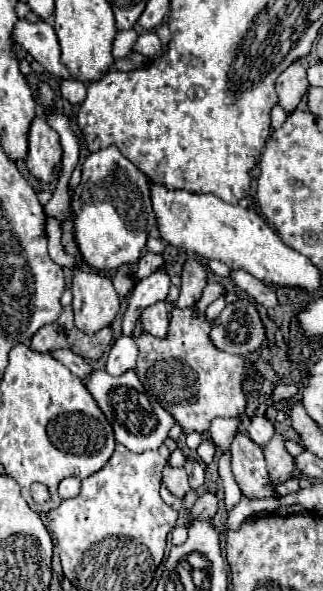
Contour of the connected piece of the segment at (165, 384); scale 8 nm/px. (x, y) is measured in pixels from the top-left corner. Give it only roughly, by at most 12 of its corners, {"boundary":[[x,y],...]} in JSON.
{"boundary":[[174,308],[136,374],[184,432],[244,412],[242,356]]}

